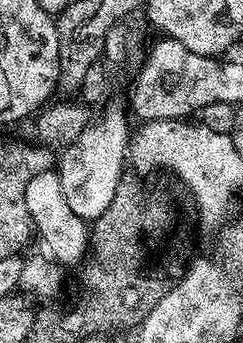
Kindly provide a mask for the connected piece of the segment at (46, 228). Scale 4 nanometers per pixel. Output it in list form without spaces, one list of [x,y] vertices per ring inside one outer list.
[[[58,171],[39,172],[25,186],[25,206],[29,206],[33,236],[39,240],[38,251],[47,259],[60,266],[67,264],[82,265],[89,252],[89,224],[79,220],[73,210],[69,210],[69,202],[65,202],[65,194],[61,194],[61,182]]]

